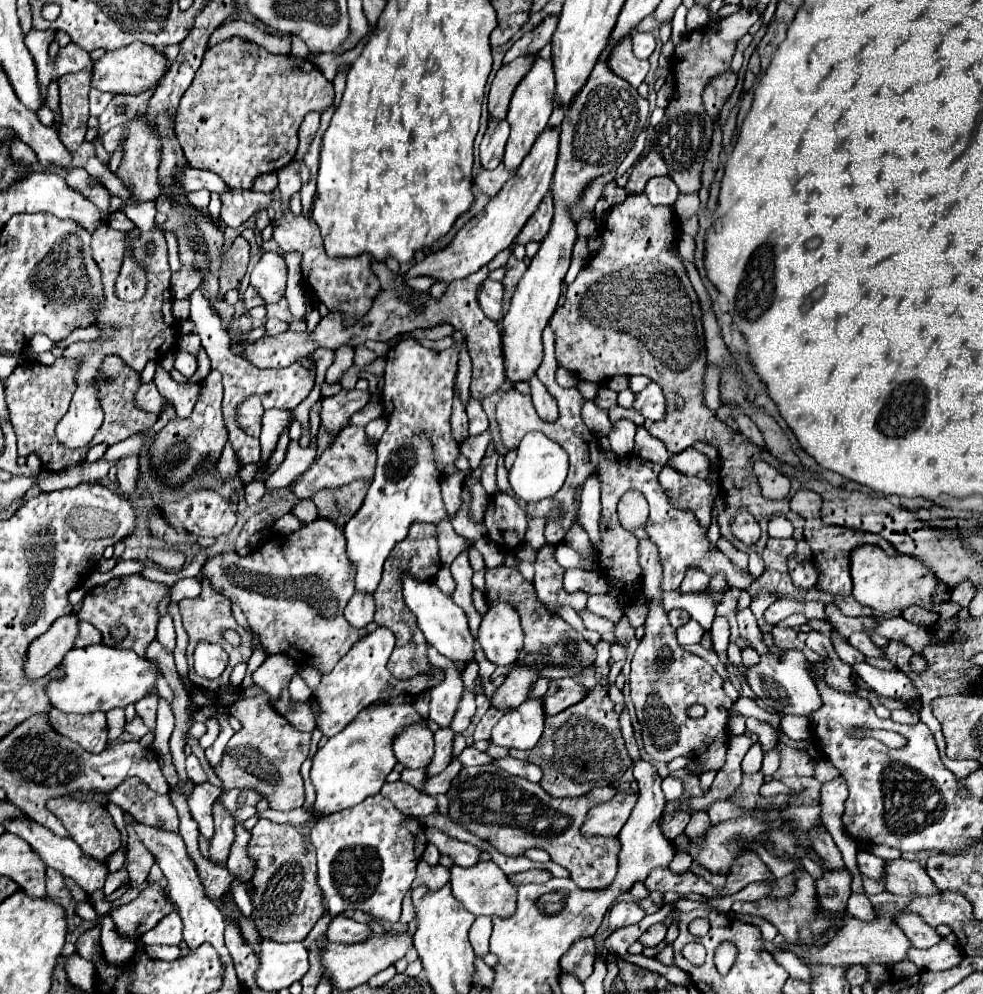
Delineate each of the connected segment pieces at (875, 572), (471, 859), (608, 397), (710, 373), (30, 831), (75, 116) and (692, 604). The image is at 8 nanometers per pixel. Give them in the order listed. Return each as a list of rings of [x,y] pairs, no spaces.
[[[859,545],[851,553],[851,577],[853,577],[853,597],[867,607],[873,607],[883,617],[893,617],[911,605],[921,605],[923,609],[935,611],[941,615],[941,621],[957,615],[959,605],[951,601],[935,603],[933,593],[941,583],[939,577],[925,567],[925,563],[917,561],[917,557],[909,557],[903,553],[889,555],[877,545]]]
[[[427,827],[425,833],[427,833],[427,839],[437,845],[439,853],[447,853],[453,859],[455,865],[459,865],[459,867],[473,867],[473,865],[479,863],[479,853],[481,851],[475,845],[451,839],[445,833],[441,833],[437,827]]]
[[[600,388],[595,398],[595,403],[597,403],[597,407],[601,407],[601,409],[605,409],[605,411],[609,411],[611,407],[615,407],[615,405],[618,404],[617,396],[618,393],[614,392],[611,389]]]
[[[707,365],[707,373],[705,373],[705,405],[711,411],[719,409],[719,371]]]
[[[27,819],[7,821],[5,829],[9,833],[15,833],[21,839],[25,839],[39,853],[39,857],[47,863],[47,867],[57,869],[65,879],[73,879],[87,895],[103,889],[103,883],[105,883],[107,875],[109,875],[107,865],[101,863],[101,861],[97,861],[97,859],[93,859],[93,857],[89,857],[89,855],[85,855],[83,849],[71,837],[57,837],[51,829],[45,829],[43,825],[37,825],[35,821],[27,821]]]
[[[87,71],[67,73],[57,81],[61,91],[61,111],[63,111],[59,137],[61,143],[73,153],[85,141],[87,119],[89,119],[87,95],[91,89],[91,73]]]
[[[677,591],[663,593],[663,607],[665,611],[671,609],[685,609],[695,621],[703,625],[705,631],[710,631],[715,617],[715,597],[709,591],[691,591],[678,594]]]

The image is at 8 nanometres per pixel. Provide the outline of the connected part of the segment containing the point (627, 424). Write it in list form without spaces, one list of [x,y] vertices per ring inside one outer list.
[[[621,419],[617,423],[613,423],[613,431],[609,433],[609,441],[611,447],[615,451],[615,455],[625,455],[633,451],[633,437],[635,437],[635,423],[629,419]]]

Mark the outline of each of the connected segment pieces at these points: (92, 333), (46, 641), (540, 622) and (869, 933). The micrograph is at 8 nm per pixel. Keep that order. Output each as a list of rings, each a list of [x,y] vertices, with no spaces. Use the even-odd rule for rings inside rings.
[[[90,326],[87,328],[77,328],[69,337],[60,341],[59,346],[62,348],[68,347],[72,343],[79,341],[91,341],[100,336],[100,331],[96,326]]]
[[[69,613],[69,617],[59,617],[47,633],[37,637],[29,645],[29,655],[27,655],[27,665],[25,673],[31,679],[45,677],[53,667],[57,667],[65,653],[73,649],[73,641],[77,639],[77,625],[79,617],[77,613]]]
[[[506,565],[488,568],[485,574],[485,599],[487,605],[497,605],[501,601],[507,601],[517,607],[521,615],[521,625],[525,631],[525,647],[519,653],[521,665],[535,665],[539,661],[547,661],[549,665],[563,665],[573,667],[577,673],[587,667],[587,663],[595,661],[595,649],[589,645],[583,635],[579,635],[569,623],[565,623],[561,617],[553,617],[545,611],[545,607],[539,603],[533,585],[515,568]]]
[[[847,915],[837,937],[829,941],[823,947],[797,947],[795,953],[803,963],[821,963],[821,965],[895,965],[899,961],[907,959],[907,953],[911,949],[911,941],[905,937],[905,933],[889,919],[877,919],[871,923],[865,923],[853,915]]]

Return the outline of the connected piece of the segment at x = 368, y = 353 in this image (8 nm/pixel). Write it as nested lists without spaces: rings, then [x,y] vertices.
[[[361,345],[361,347],[355,349],[355,365],[359,369],[365,369],[373,359],[375,359],[375,353],[371,349],[367,349],[365,345]]]

